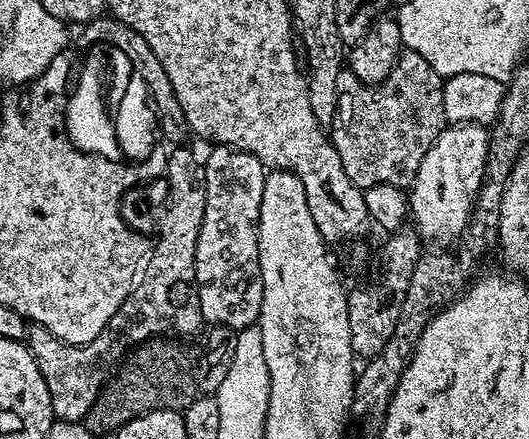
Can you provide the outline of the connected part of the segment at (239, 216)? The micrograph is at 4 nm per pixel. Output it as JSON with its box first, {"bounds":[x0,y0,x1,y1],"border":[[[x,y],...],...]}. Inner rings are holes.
{"bounds":[194,145,267,332],"border":[[[220,145],[211,150],[214,151],[204,158],[206,203],[196,244],[194,283],[198,286],[205,321],[237,332],[255,325],[262,307],[258,221],[267,171],[262,162],[246,150]]]}

